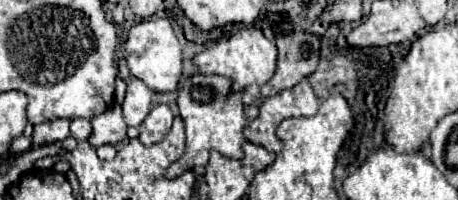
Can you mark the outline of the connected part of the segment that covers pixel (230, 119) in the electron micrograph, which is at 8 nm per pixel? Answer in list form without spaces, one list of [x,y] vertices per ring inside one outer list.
[[[193,75],[189,77],[177,97],[179,105],[179,117],[185,123],[185,133],[187,133],[187,151],[185,155],[175,161],[165,177],[175,179],[181,173],[193,169],[193,167],[203,167],[209,161],[209,151],[217,149],[221,155],[231,157],[231,159],[241,159],[243,151],[243,127],[247,125],[247,119],[243,115],[243,103],[241,103],[241,93],[231,93],[231,79],[229,77],[219,77],[219,75]]]

